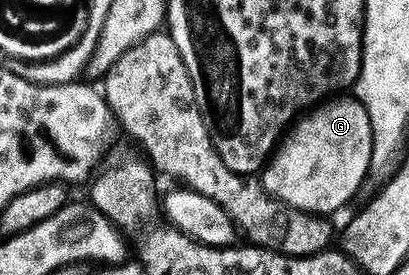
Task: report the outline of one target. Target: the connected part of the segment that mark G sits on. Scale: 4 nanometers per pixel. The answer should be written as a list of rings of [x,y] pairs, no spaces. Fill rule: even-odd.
[[[330,97],[317,104],[283,134],[260,172],[262,187],[273,199],[298,211],[309,211],[326,217],[331,214],[329,211],[340,210],[357,193],[362,178],[370,171],[372,129],[368,113],[364,113],[364,105],[360,105],[360,101],[353,97],[342,98],[346,97]]]

